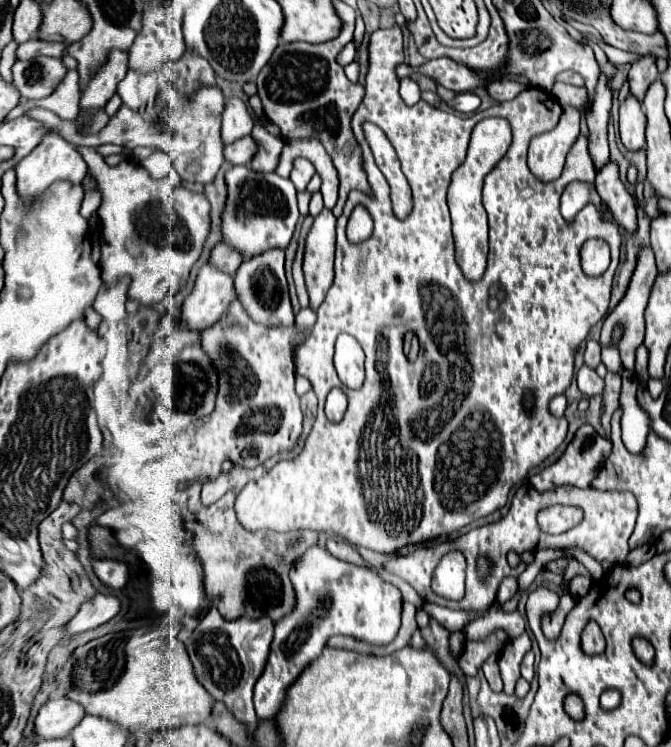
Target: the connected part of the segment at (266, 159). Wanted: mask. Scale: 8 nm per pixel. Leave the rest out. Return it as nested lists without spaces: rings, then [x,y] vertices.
[[[264,116],[258,118],[258,122],[254,124],[254,130],[252,130],[252,136],[258,142],[258,152],[256,152],[256,156],[254,156],[252,164],[250,164],[254,172],[274,172],[278,162],[280,162],[282,148],[284,148],[282,138],[270,136],[264,130],[264,122],[266,122]]]

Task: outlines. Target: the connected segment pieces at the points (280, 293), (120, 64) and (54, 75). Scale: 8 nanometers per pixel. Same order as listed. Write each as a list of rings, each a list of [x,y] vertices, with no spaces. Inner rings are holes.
[[[270,250],[266,254],[258,254],[250,260],[246,260],[238,274],[234,276],[238,300],[242,302],[244,310],[250,314],[250,318],[258,324],[294,324],[294,310],[290,304],[288,294],[288,282],[284,276],[284,250]]]
[[[116,50],[110,52],[106,66],[102,66],[102,70],[90,80],[88,88],[80,96],[82,116],[90,118],[96,112],[102,112],[110,98],[116,94],[118,82],[122,82],[126,72],[128,72],[128,54]]]
[[[38,56],[32,60],[18,60],[12,66],[14,86],[22,98],[44,98],[54,92],[54,88],[64,80],[66,68],[62,60]]]

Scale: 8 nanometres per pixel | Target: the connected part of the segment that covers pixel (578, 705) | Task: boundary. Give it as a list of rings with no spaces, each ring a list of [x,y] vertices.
[[[570,696],[566,698],[566,712],[572,716],[572,718],[582,718],[584,716],[584,708],[582,708],[582,700],[578,696]]]

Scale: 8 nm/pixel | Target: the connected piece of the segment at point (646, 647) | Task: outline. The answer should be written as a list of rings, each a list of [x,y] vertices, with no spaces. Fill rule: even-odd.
[[[636,637],[632,640],[634,653],[645,664],[652,665],[654,660],[654,648],[645,638]]]

